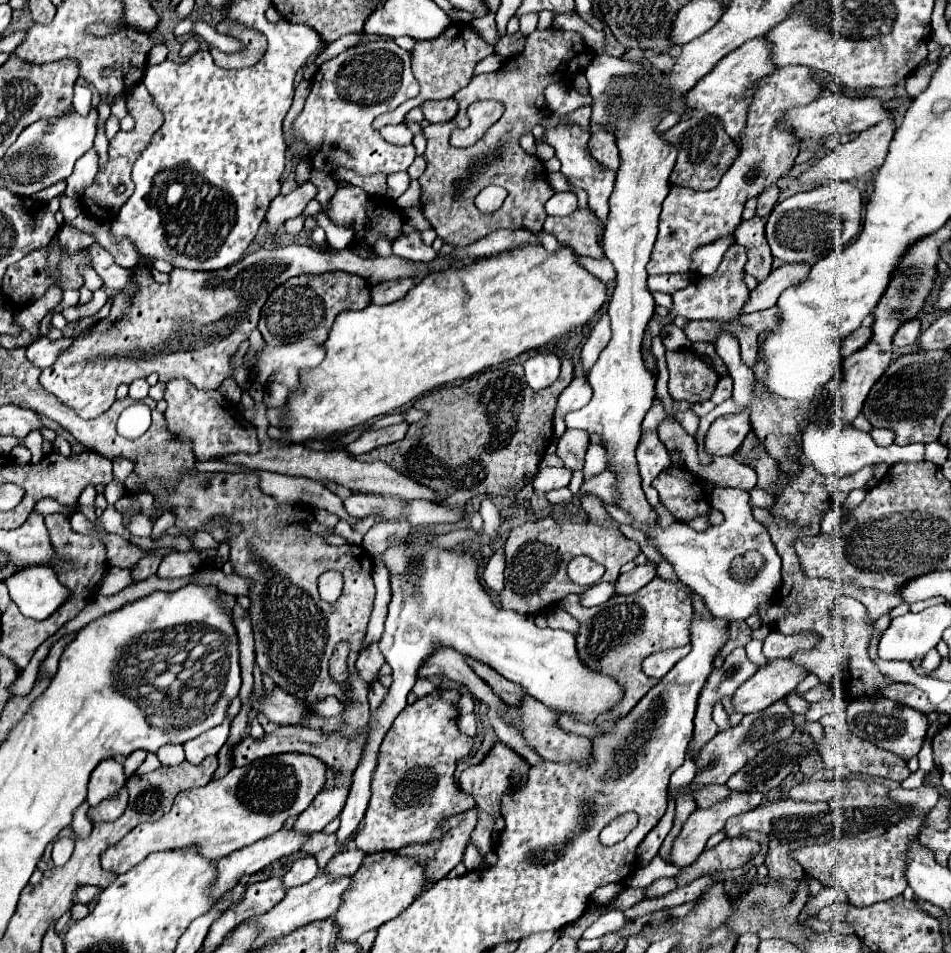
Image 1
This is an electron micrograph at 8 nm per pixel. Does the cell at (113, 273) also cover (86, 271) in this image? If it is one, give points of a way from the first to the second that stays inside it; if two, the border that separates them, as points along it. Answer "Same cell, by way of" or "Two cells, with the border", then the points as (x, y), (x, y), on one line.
Two cells, with the border (90, 262), (93, 265), (93, 268), (95, 268), (95, 270), (97, 271), (97, 274), (99, 274), (99, 276), (103, 279), (104, 287)

